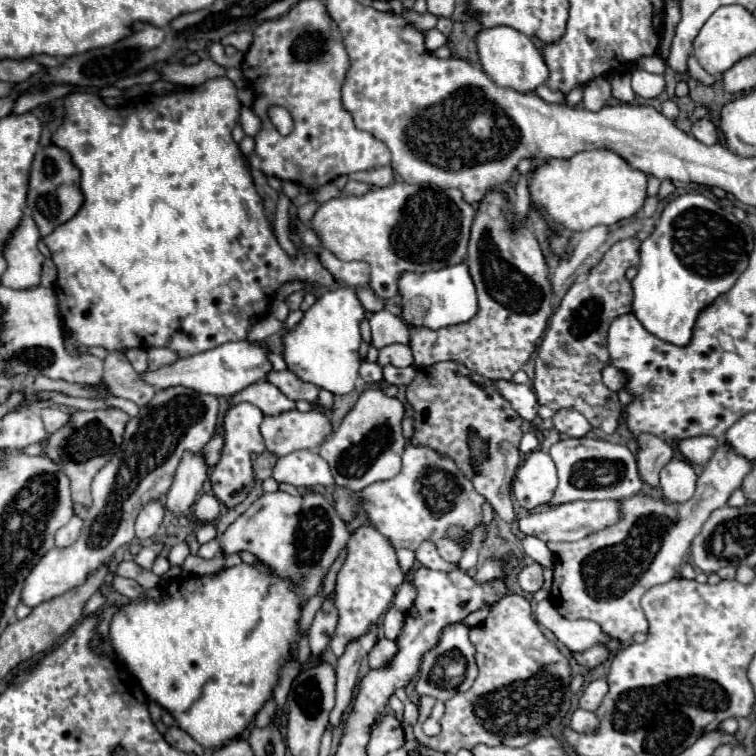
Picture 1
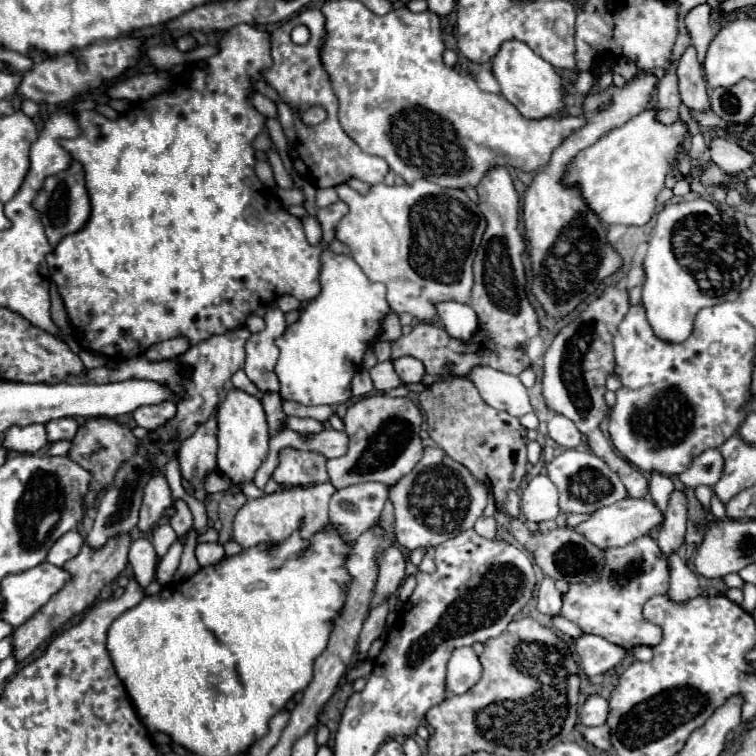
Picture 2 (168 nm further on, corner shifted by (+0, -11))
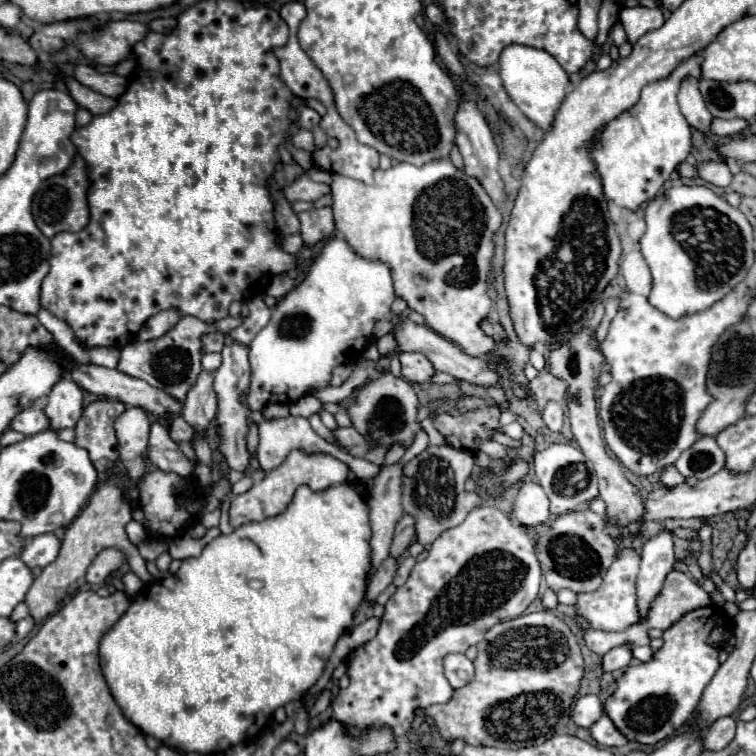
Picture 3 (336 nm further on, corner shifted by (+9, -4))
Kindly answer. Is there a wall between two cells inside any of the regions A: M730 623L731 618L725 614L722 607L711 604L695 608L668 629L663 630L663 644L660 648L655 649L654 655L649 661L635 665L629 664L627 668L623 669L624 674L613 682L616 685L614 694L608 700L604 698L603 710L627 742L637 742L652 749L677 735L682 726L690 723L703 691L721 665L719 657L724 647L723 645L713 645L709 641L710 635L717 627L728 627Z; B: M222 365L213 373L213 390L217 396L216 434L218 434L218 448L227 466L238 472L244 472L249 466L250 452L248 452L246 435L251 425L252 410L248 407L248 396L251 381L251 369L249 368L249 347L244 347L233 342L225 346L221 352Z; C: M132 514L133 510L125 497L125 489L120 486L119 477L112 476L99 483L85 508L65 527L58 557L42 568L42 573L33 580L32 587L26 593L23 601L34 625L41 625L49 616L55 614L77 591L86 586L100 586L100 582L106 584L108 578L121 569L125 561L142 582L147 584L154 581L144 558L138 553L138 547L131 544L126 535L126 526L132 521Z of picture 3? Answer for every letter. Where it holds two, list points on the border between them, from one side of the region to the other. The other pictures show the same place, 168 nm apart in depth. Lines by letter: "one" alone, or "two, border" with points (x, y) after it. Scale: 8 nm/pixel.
A: one
B: one
C: two, border (125, 560), (123, 554), (117, 549), (105, 548), (87, 568), (85, 580), (88, 585)

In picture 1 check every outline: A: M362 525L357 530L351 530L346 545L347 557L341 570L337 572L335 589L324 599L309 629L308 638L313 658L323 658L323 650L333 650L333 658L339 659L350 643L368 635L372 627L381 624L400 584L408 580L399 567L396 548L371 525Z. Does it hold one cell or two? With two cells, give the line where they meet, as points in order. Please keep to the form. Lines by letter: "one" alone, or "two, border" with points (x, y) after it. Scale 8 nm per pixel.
A: two, border (331, 594), (331, 602), (337, 614), (337, 619), (328, 640), (328, 649)

